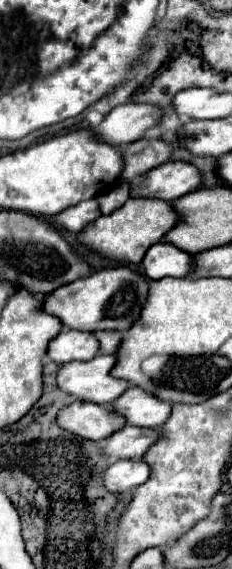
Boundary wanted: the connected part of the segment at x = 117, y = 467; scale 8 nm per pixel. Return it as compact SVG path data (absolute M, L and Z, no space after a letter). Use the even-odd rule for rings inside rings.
M115 461L103 471L103 485L111 493L123 493L139 487L149 477L149 467L143 461Z

